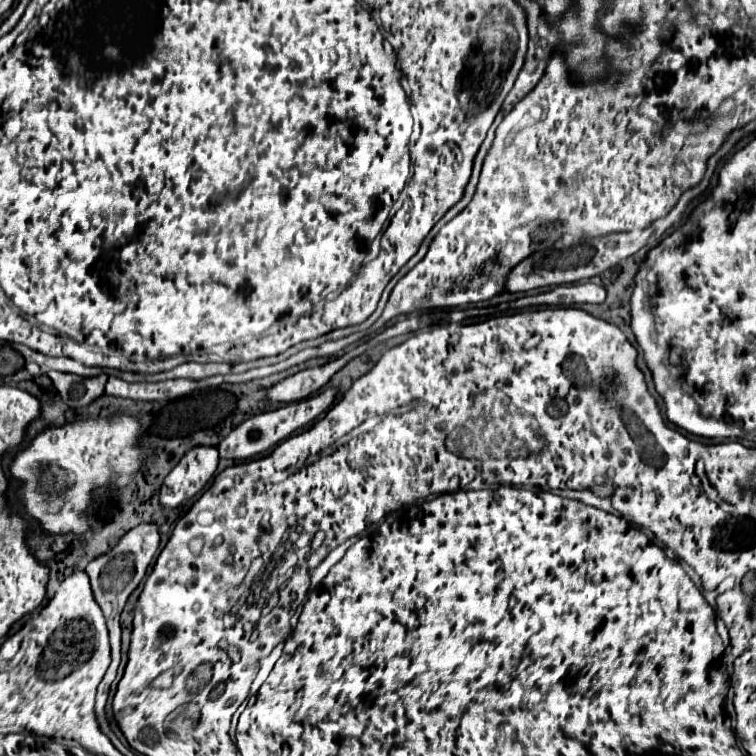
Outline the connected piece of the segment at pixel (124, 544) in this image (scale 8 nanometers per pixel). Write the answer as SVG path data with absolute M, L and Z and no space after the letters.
M143 522L135 528L131 528L127 534L123 534L117 544L107 552L107 554L101 554L97 556L95 560L91 560L85 568L85 572L89 574L91 578L91 584L93 584L93 594L95 594L95 600L97 604L101 606L103 614L105 614L105 620L107 620L107 628L109 628L109 638L111 638L111 656L113 656L113 662L103 678L103 682L99 684L99 690L97 690L97 704L95 704L95 714L97 714L97 720L99 720L99 726L101 726L101 732L111 736L113 730L109 728L109 722L107 722L107 716L105 716L105 704L107 704L107 698L109 698L109 688L117 676L117 668L119 668L119 652L121 652L121 624L119 624L119 616L121 616L121 610L129 598L129 594L139 586L139 582L143 580L145 572L147 572L147 566L151 562L151 558L155 556L159 548L159 530L155 526L155 522Z

